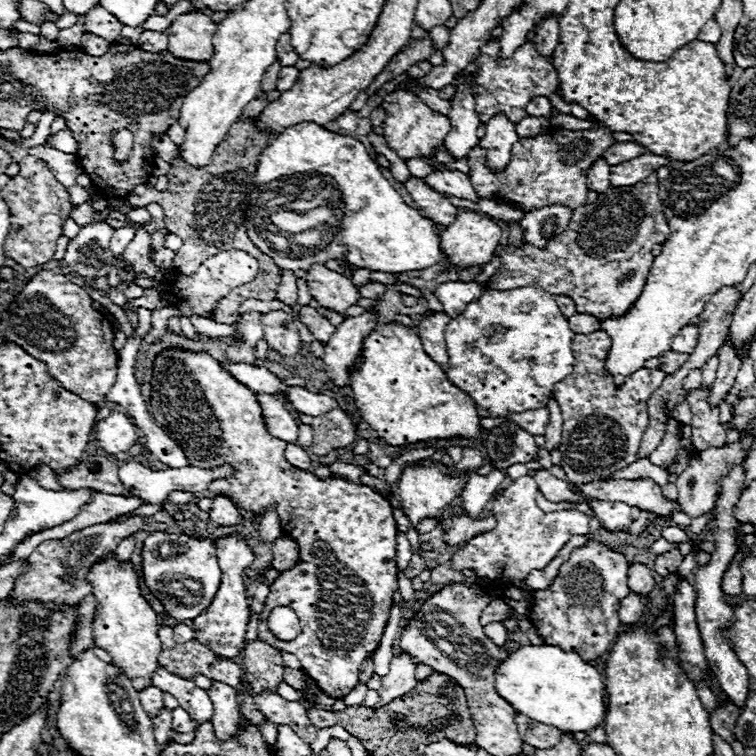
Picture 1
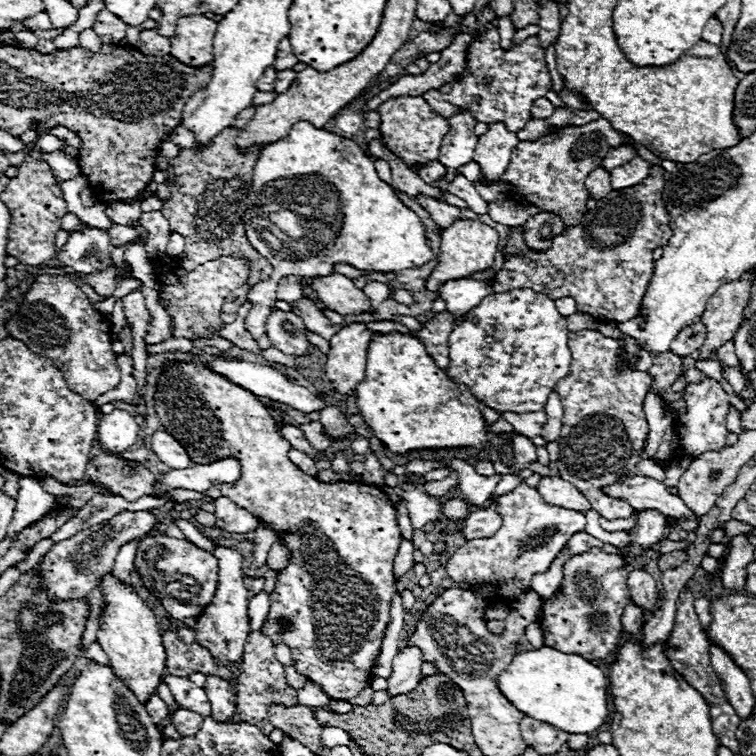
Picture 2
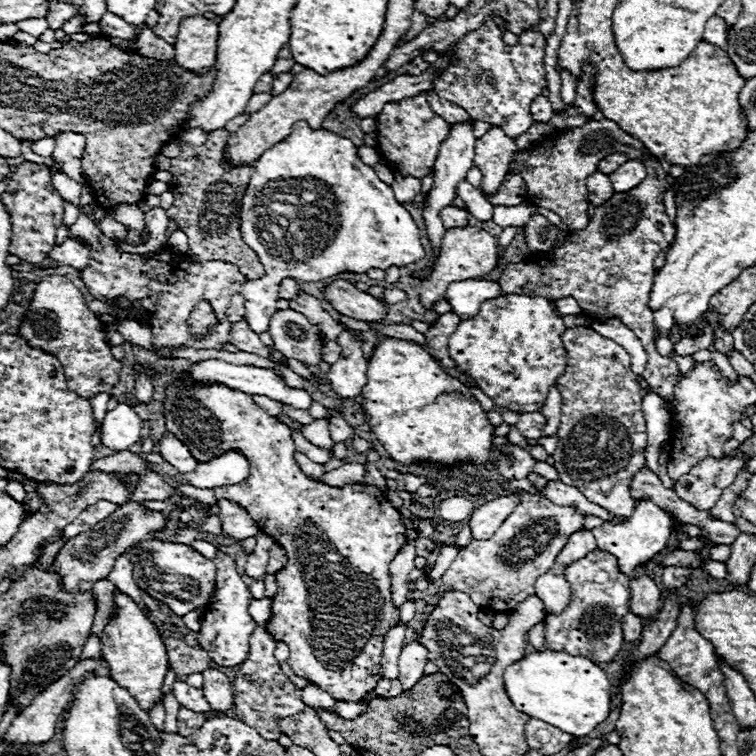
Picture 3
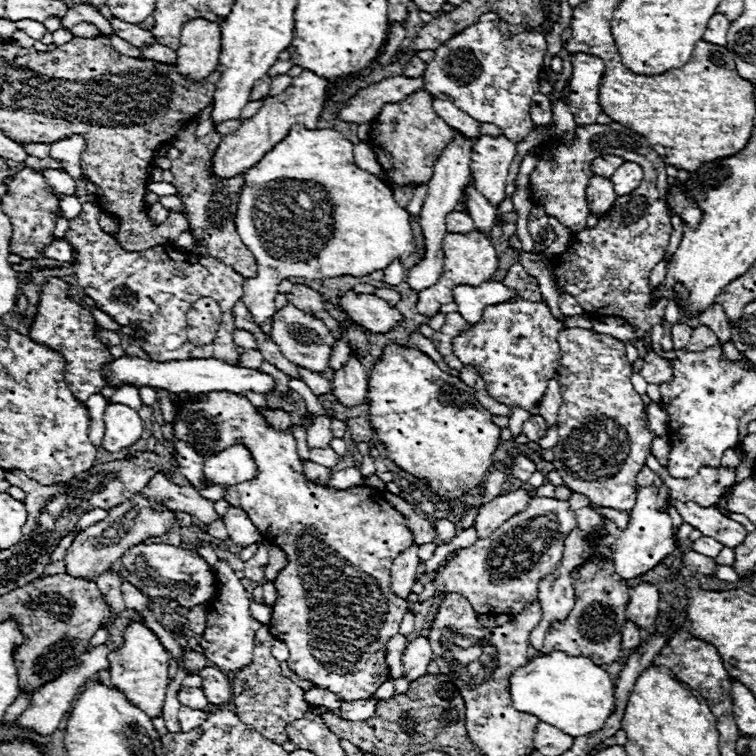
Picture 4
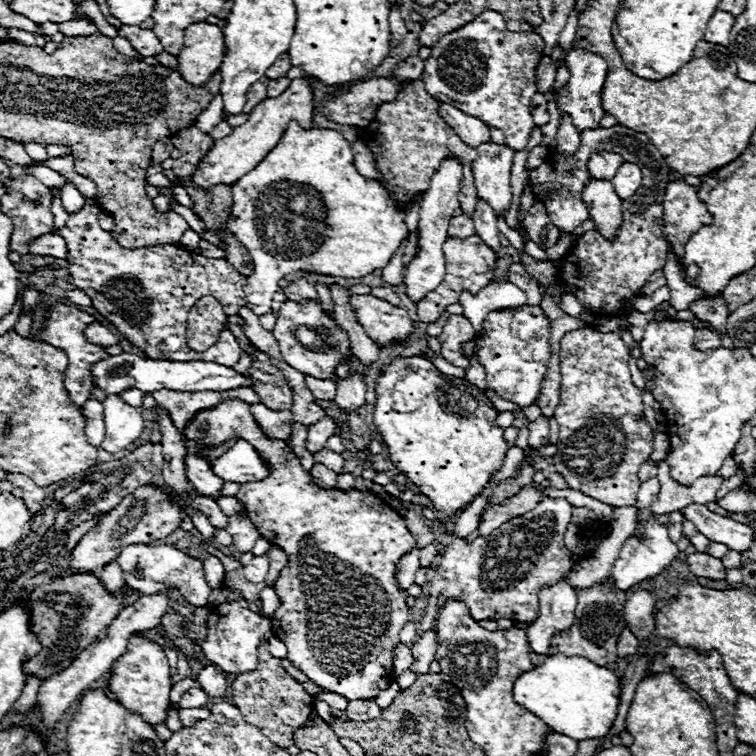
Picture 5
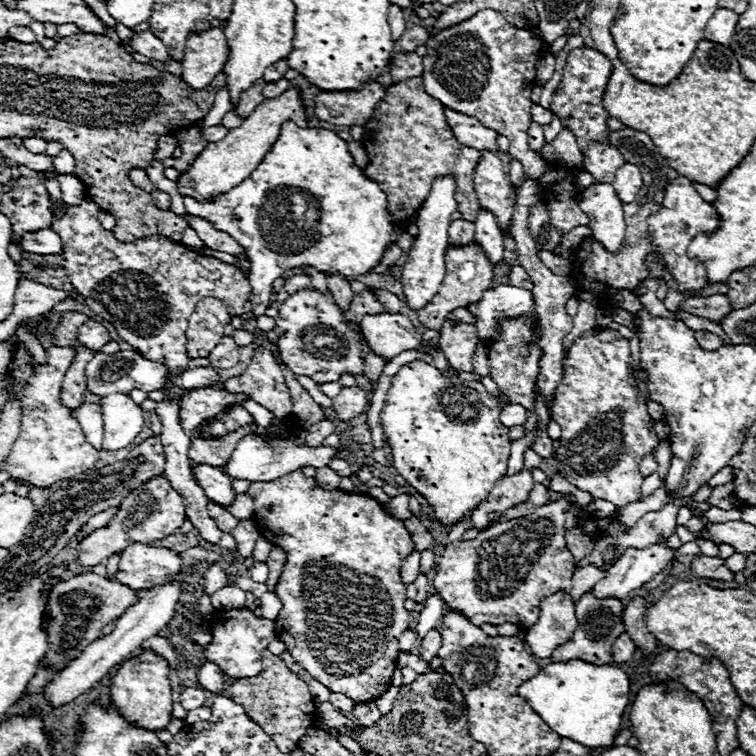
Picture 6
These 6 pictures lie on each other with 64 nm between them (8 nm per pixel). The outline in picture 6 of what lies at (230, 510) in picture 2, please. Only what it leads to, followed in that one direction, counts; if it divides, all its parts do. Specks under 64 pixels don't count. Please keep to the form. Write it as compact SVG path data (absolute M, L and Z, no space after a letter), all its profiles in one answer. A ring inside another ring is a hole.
M240 520L238 526L236 526L230 534L232 534L234 540L236 540L236 550L238 550L238 554L244 556L244 558L252 556L254 544L256 544L256 540L260 538L260 532L258 532L258 528L254 526L254 522L252 522L252 520Z

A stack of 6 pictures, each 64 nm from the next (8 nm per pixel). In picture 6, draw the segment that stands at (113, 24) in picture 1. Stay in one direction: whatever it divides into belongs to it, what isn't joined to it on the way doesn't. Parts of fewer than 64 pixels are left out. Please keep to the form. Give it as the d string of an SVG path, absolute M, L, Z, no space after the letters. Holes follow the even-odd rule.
M132 30L132 40L130 40L134 52L146 56L146 58L152 58L152 60L168 60L168 52L166 52L166 46L160 42L160 38L156 38L154 34L150 34L150 30L146 32L136 32Z

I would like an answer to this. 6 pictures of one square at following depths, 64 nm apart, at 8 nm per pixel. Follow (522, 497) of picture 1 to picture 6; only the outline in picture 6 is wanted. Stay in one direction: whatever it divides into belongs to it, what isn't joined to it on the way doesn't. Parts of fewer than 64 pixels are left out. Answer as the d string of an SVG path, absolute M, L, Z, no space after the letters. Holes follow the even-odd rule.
M564 498L542 504L532 514L502 522L474 540L446 544L436 564L434 590L452 610L460 610L470 622L504 624L512 622L528 630L538 622L540 600L556 590L568 590L576 570L564 540L564 520L570 502Z

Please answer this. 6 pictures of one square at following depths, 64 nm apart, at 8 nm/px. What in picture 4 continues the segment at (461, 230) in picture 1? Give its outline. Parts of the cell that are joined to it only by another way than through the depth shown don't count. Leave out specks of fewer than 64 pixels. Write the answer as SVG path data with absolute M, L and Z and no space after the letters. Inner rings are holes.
M472 230L468 234L456 234L448 232L444 238L444 272L440 274L438 282L430 286L430 290L420 290L418 292L418 312L424 316L434 316L438 314L438 308L446 302L452 302L452 288L456 284L470 284L478 286L482 282L488 282L492 274L498 268L498 254L494 244L490 242L488 236L484 236L478 230ZM448 294L448 296L446 296Z

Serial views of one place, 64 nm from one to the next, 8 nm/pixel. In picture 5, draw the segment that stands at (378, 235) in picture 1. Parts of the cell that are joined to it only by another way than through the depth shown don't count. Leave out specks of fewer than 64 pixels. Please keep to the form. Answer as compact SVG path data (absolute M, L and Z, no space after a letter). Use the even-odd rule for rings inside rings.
M290 122L288 128L286 128L286 132L284 132L284 136L274 146L274 150L270 150L270 154L254 170L250 170L250 174L242 176L234 184L232 192L234 192L234 206L232 206L232 214L230 214L230 220L228 220L228 228L242 242L242 246L246 246L246 250L250 252L252 262L254 262L254 274L248 276L248 284L246 284L246 306L256 316L262 316L262 314L270 314L272 312L272 296L278 290L278 280L282 280L286 274L292 274L292 272L310 272L310 274L324 274L324 276L360 278L360 276L372 274L378 268L384 268L390 262L390 258L396 254L396 250L400 248L402 240L408 238L408 226L406 226L406 220L404 220L406 218L404 210L398 210L394 206L394 200L390 198L388 190L382 188L378 180L366 178L366 176L360 176L358 174L358 170L354 166L350 142L344 140L340 132L332 129L310 128L304 130L296 122Z

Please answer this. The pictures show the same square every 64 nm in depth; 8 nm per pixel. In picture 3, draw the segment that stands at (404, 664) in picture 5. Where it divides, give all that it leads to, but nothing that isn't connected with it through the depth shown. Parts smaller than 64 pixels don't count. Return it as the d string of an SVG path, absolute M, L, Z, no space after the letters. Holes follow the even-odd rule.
M398 620L398 624L392 626L384 636L384 650L382 650L380 664L382 664L382 674L388 680L394 680L398 676L398 656L400 656L400 650L404 648L404 632L406 632L406 626Z

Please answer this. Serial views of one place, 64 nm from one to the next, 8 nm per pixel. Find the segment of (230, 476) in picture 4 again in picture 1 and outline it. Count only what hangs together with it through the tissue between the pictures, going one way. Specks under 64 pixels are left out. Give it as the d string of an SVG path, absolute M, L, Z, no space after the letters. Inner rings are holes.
M126 462L120 466L120 482L124 484L126 490L134 490L134 496L150 502L150 504L162 504L166 500L166 496L172 490L188 490L188 492L202 492L208 490L208 484L216 478L226 478L230 476L234 470L230 466L224 468L216 468L212 470L204 470L198 466L186 466L186 468L170 468L170 470L150 470L148 466L140 464L140 462Z

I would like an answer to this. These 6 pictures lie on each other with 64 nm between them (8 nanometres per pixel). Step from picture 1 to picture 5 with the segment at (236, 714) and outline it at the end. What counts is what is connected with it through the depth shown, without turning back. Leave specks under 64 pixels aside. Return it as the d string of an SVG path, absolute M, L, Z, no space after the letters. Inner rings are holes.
M204 666L198 672L198 682L200 682L202 690L206 690L210 694L210 698L226 698L226 694L228 694L226 676L216 666Z

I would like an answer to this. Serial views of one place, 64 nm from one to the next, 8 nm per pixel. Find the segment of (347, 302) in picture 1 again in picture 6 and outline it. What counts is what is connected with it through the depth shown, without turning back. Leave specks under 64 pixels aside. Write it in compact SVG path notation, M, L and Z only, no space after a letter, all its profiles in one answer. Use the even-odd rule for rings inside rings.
M404 312L366 314L360 326L370 348L374 348L374 352L386 360L392 360L400 352L422 344L422 336L416 332L408 314Z

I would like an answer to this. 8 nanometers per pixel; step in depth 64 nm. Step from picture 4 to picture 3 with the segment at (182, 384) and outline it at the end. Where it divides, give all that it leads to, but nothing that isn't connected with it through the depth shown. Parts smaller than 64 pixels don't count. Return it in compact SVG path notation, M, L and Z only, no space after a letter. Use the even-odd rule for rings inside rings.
M202 360L202 362L196 362L192 368L188 368L190 376L196 380L196 382L206 382L206 384L226 384L228 388L232 390L240 390L240 392L246 392L246 394L252 394L252 396L268 396L272 400L278 400L278 402L284 402L292 408L298 408L298 410L308 410L312 406L312 398L306 390L298 390L298 388L290 388L282 376L274 374L274 370L270 368L260 368L260 366L238 366L238 364L228 364L224 360Z

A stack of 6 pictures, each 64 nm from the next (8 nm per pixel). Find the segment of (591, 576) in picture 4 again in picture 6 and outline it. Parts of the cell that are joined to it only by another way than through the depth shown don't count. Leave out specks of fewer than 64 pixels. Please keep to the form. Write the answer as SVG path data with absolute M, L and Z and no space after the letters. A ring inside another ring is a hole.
M586 592L578 602L576 602L576 616L578 616L578 626L572 634L572 638L558 646L558 650L554 650L552 660L554 662L564 662L564 660L586 660L592 664L610 664L612 662L612 644L614 640L624 632L624 622L622 622L622 610L624 604L618 598L606 598L600 600L590 592Z

